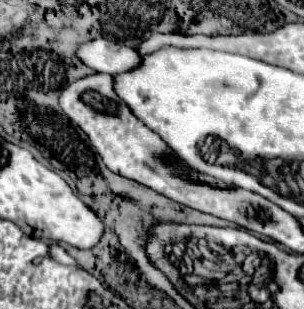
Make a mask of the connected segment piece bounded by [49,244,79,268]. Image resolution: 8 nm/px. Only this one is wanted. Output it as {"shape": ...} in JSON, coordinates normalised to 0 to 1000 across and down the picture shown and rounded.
{"shape":[[[161,790],[161,822],[168,822],[168,835],[181,835],[188,848],[201,848],[201,854],[214,854],[214,861],[253,861],[253,867],[260,867],[253,841],[240,841],[194,790]]]}

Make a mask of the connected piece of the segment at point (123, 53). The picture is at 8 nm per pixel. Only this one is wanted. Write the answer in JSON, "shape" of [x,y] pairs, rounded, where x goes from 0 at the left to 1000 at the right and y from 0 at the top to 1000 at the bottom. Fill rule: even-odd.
{"shape":[[[319,123],[299,136],[280,136],[253,181],[306,227],[345,233],[345,239],[398,239],[418,227],[444,227],[464,201],[464,175],[444,155],[359,136],[345,123]]]}

